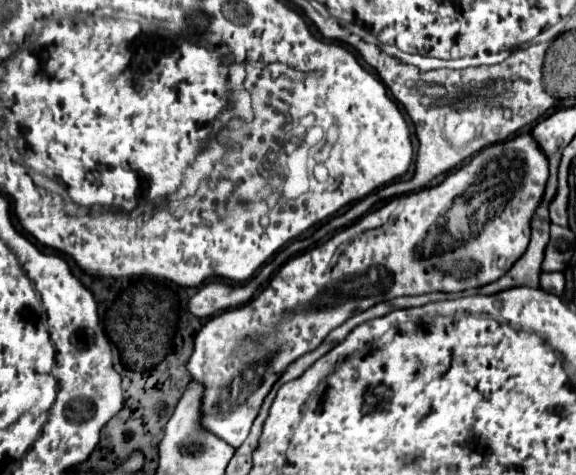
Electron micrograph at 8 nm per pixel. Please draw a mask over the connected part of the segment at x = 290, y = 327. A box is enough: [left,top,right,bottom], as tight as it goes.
[186,134,548,448]

